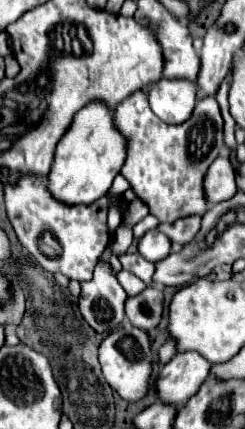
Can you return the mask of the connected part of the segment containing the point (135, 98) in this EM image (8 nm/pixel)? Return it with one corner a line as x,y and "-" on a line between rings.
142,90
130,94
116,108
116,128
128,138
128,158
120,174
160,222
176,222
178,218
192,214
202,216
208,210
202,192
202,178
224,148
222,124
216,98
198,100
192,118
180,126
164,126
164,122
152,114

